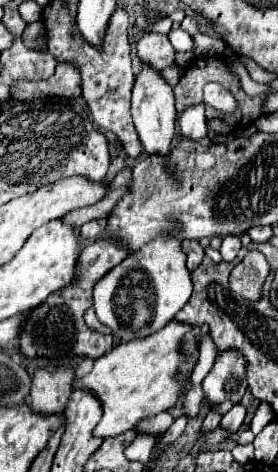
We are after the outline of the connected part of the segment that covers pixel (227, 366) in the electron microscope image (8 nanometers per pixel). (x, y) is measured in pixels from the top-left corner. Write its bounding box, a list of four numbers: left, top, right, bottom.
[202,350,246,404]

